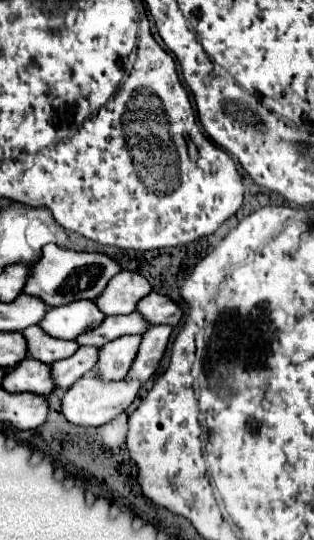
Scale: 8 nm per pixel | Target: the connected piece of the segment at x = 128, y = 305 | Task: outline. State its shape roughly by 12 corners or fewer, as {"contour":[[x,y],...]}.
{"contour":[[131,271],[109,281],[95,305],[103,315],[129,315],[149,281]]}

